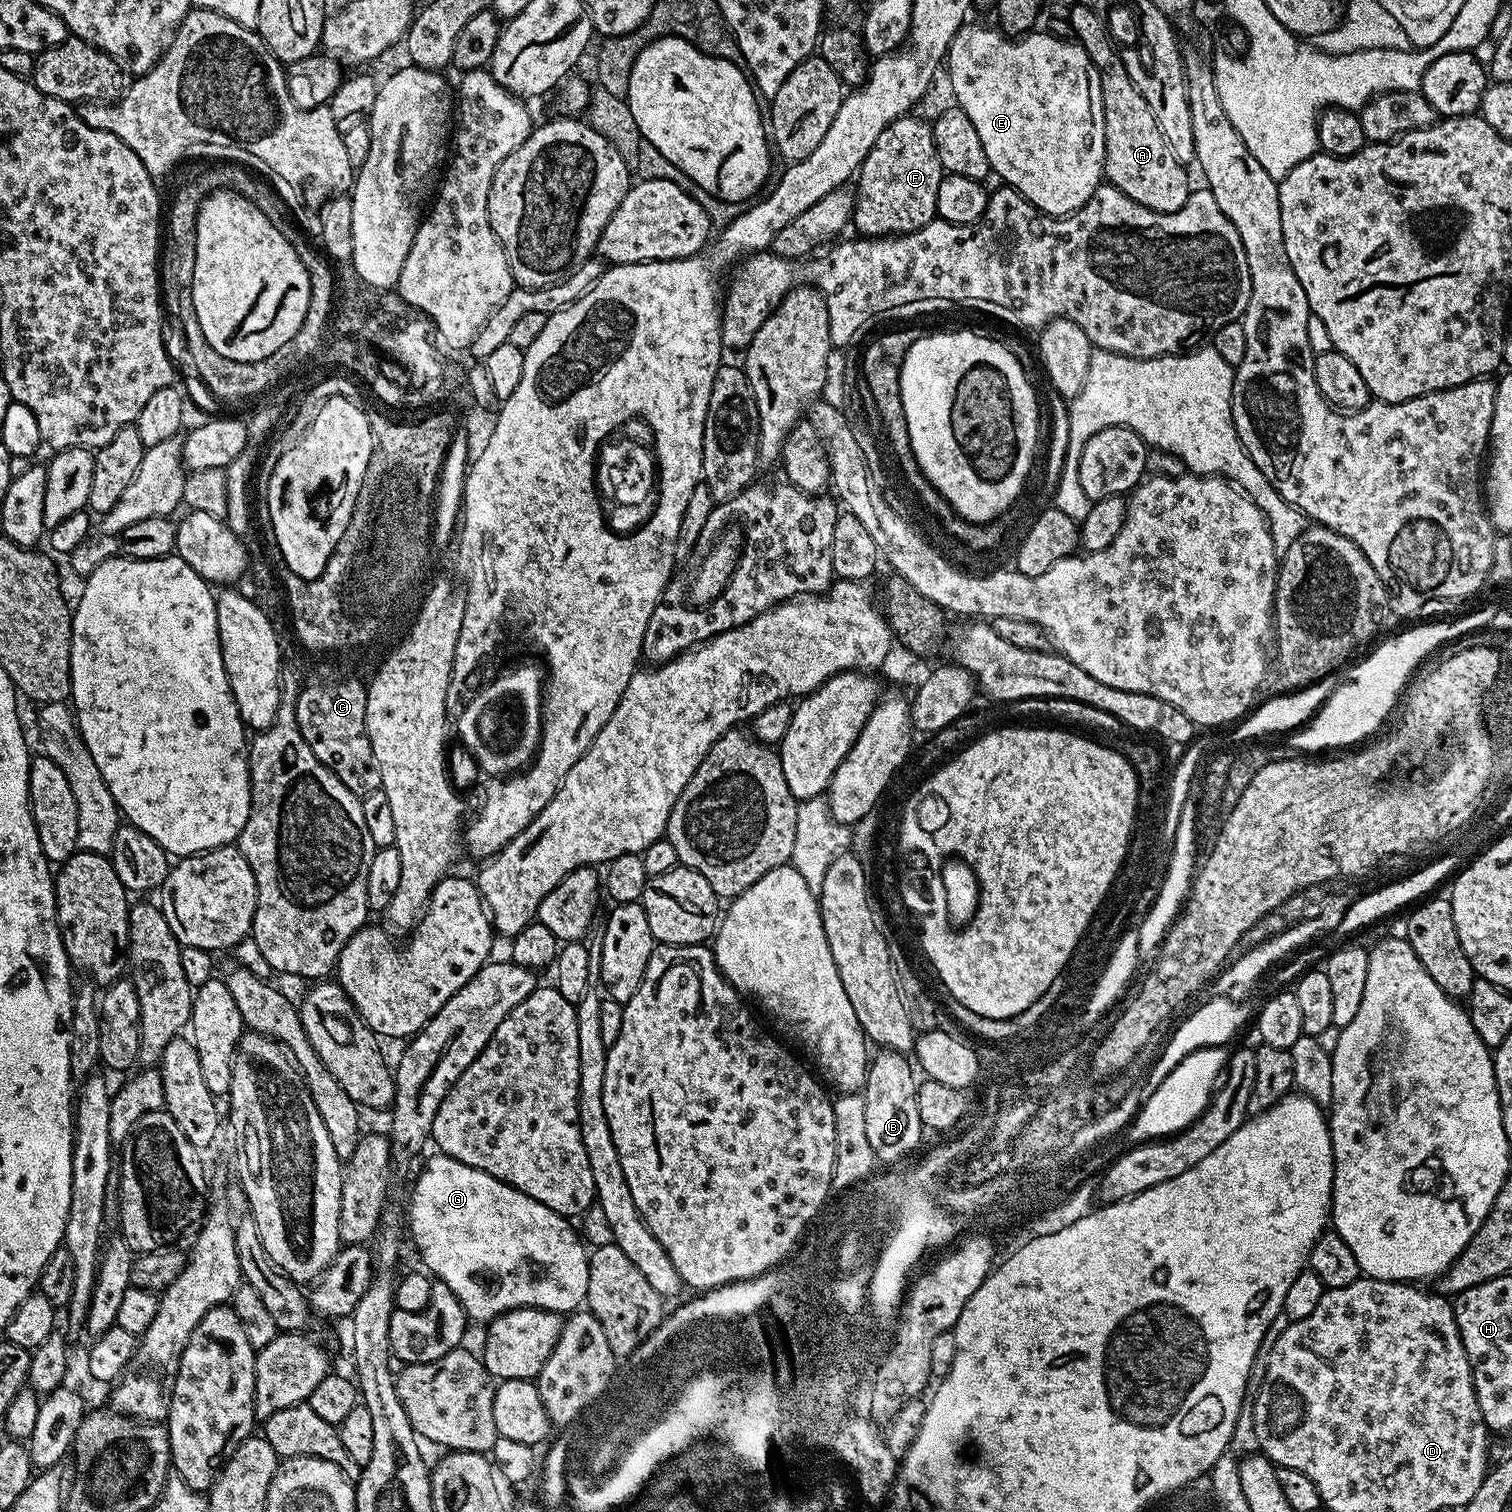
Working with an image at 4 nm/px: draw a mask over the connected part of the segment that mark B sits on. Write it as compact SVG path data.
M880 1050L877 1053L877 1056L875 1053L869 1059L868 1076L862 1089L866 1110L866 1142L877 1161L885 1160L885 1165L892 1166L897 1163L895 1160L910 1155L919 1146L920 1135L925 1135L926 1129L918 1114L918 1076L913 1061L902 1052Z

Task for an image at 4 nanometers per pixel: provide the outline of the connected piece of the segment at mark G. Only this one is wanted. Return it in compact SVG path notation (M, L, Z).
M435 1154L424 1164L424 1169L420 1172L420 1177L416 1180L416 1185L412 1188L412 1197L408 1200L408 1216L406 1212L406 1228L412 1231L412 1240L416 1243L416 1248L420 1251L420 1256L424 1259L423 1267L437 1281L450 1286L450 1290L458 1298L458 1302L464 1307L465 1313L476 1320L491 1322L504 1312L509 1312L511 1308L545 1308L547 1312L559 1312L561 1314L571 1313L579 1309L585 1303L588 1295L588 1257L589 1253L584 1252L584 1244L576 1240L576 1232L571 1228L569 1221L565 1217L558 1215L554 1210L542 1206L534 1198L522 1194L514 1186L486 1174L486 1170L474 1170L474 1166L466 1166L464 1162L458 1162L454 1158L443 1154Z

